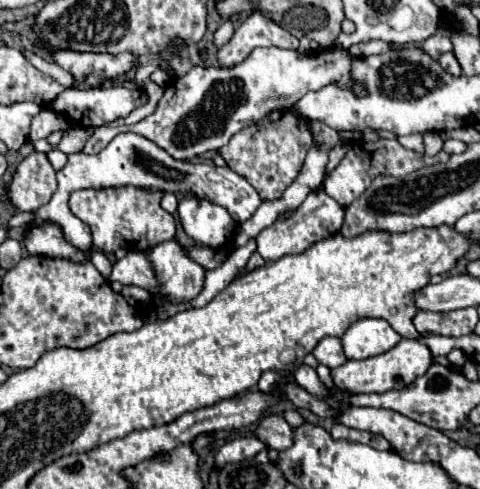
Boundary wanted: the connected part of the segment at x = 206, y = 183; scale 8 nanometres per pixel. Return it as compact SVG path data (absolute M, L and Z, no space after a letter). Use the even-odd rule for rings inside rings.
M118 133L100 153L72 153L68 155L66 165L58 171L58 189L52 195L50 203L42 205L36 211L36 223L40 221L54 221L62 227L64 237L82 251L92 247L92 235L86 223L76 221L74 213L68 207L68 197L78 189L104 189L104 187L140 187L146 191L162 191L162 193L190 193L198 199L212 201L222 205L230 217L238 223L250 219L254 211L260 207L260 195L256 189L240 175L236 175L230 167L208 167L208 165L194 165L190 161L178 161L160 149L150 139L136 135L136 133Z

